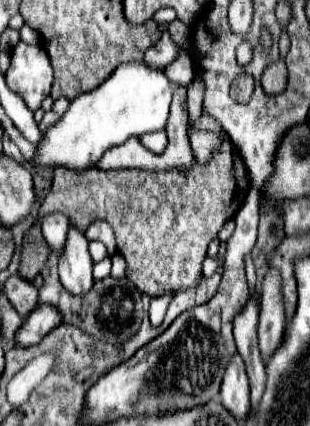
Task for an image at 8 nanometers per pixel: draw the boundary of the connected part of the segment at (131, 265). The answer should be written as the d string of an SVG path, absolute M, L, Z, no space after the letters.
M206 112L192 122L194 130L204 132L216 132L222 134L222 144L214 150L212 158L202 166L194 160L192 168L188 172L180 170L66 170L56 168L52 188L40 208L40 218L50 212L64 212L82 232L94 222L94 220L106 220L116 234L118 254L126 260L126 278L138 286L144 294L150 296L162 296L168 292L184 290L186 286L196 286L202 278L202 260L206 258L206 248L210 240L216 238L220 228L226 220L232 220L232 216L240 210L244 204L244 198L250 188L248 170L244 166L242 156L238 154L238 148L232 144L232 140L224 134L218 120L208 116Z

